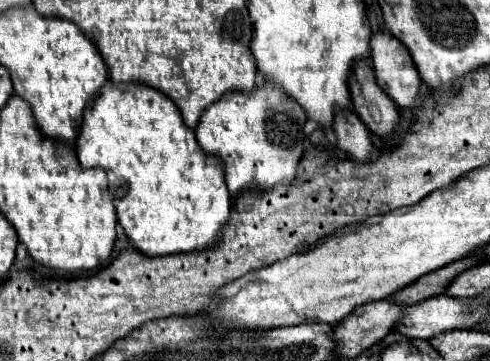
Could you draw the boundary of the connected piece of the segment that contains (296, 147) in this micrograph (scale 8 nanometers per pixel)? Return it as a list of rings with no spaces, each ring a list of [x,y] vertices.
[[[263,83],[251,93],[227,93],[221,101],[207,107],[195,129],[195,137],[207,155],[223,163],[225,183],[235,197],[243,191],[291,185],[303,155],[303,109],[279,87]]]

